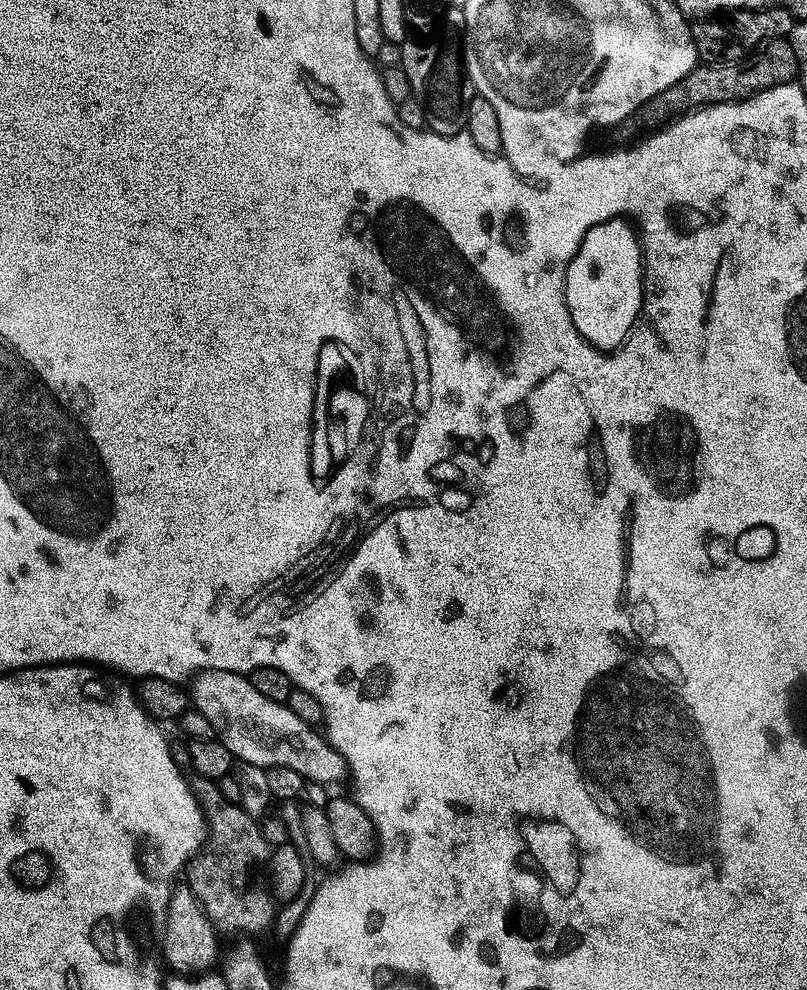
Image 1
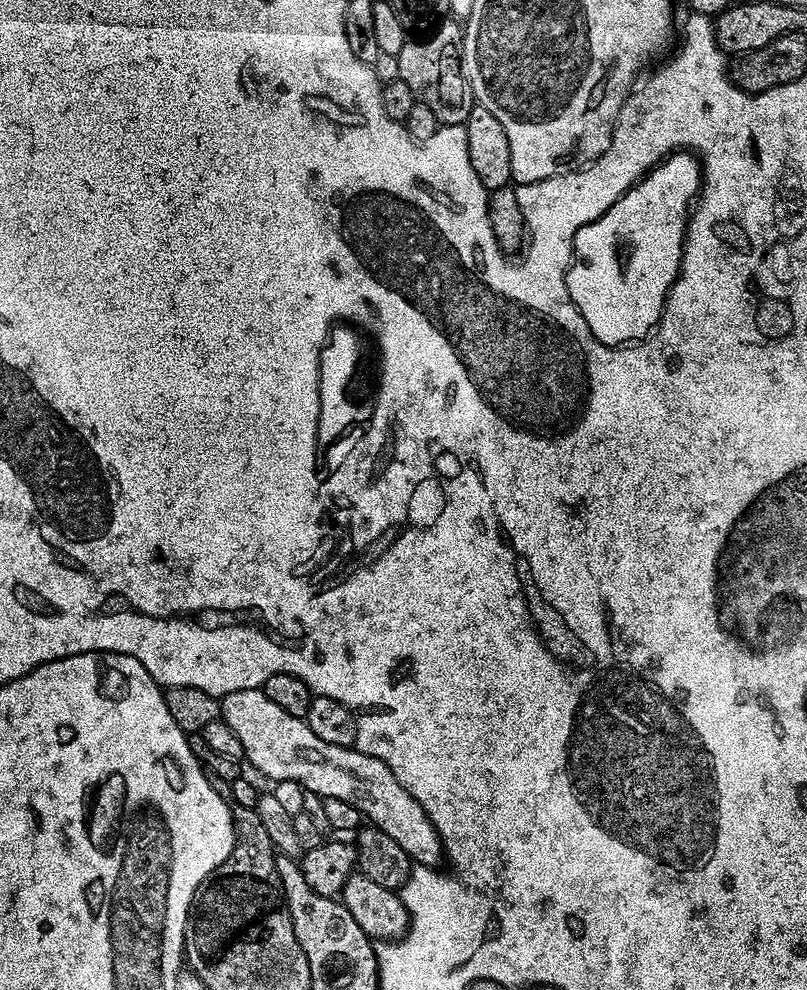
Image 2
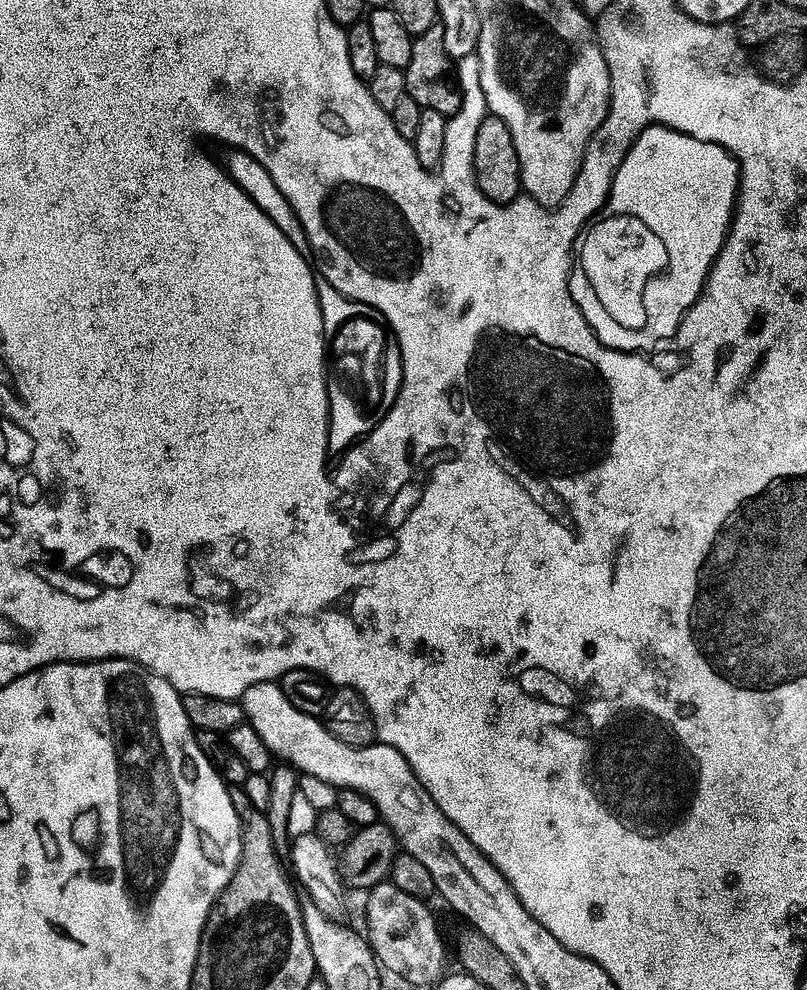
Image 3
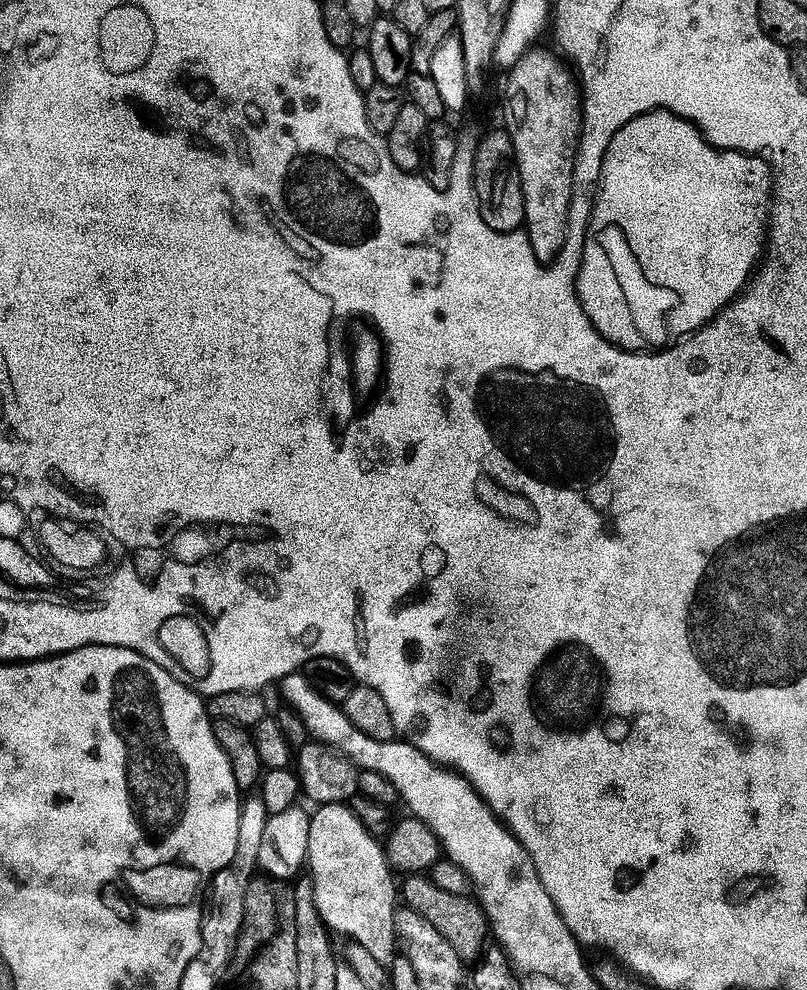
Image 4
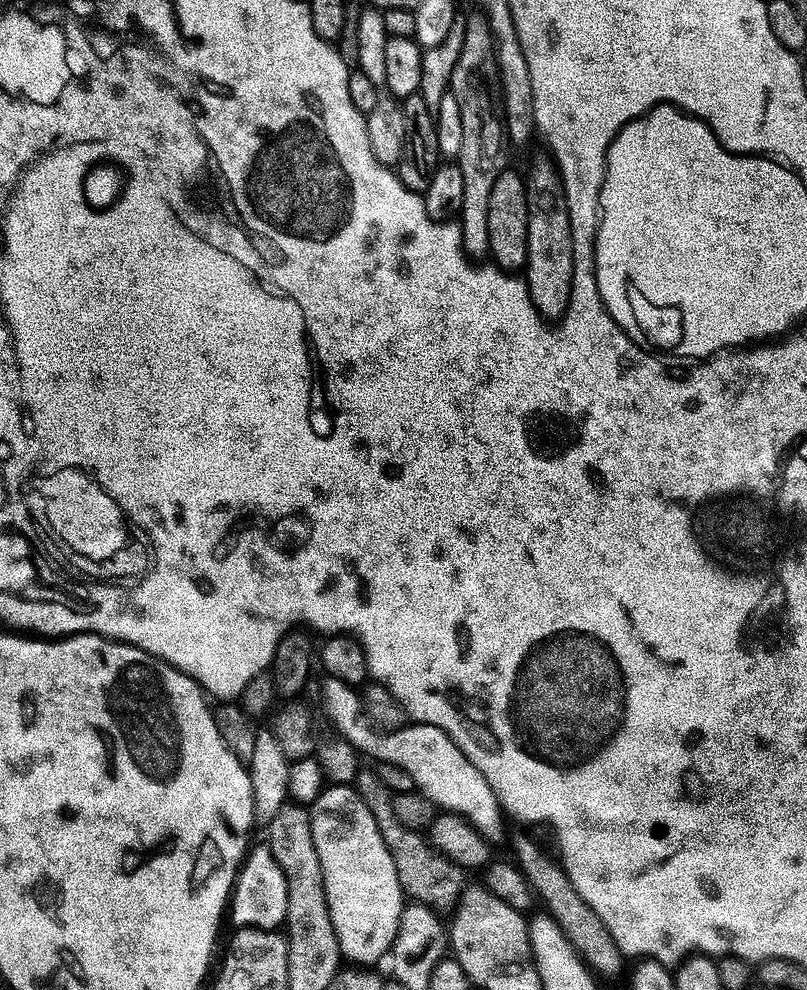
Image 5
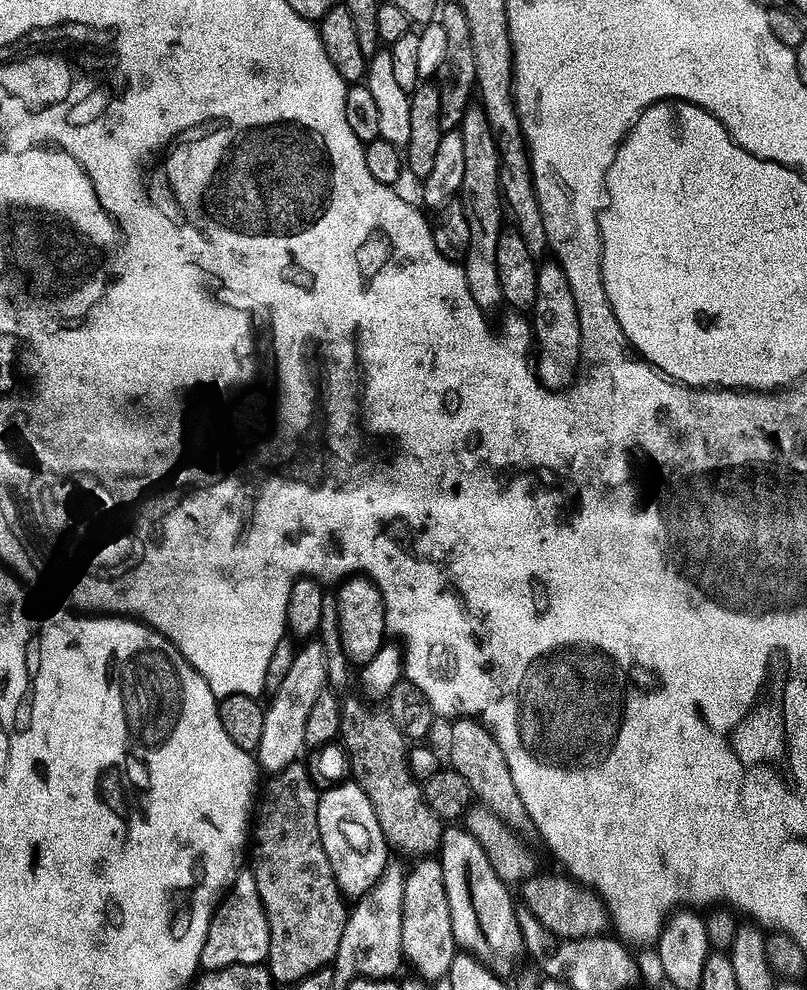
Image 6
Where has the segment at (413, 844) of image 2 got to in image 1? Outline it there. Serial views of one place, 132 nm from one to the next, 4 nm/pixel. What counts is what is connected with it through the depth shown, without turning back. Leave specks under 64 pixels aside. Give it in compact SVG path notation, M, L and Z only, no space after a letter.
M201 672L195 677L192 686L190 699L195 711L201 712L209 720L210 726L216 728L218 739L237 761L253 764L265 770L298 770L298 774L302 774L305 781L325 786L333 786L332 784L338 783L343 776L345 779L349 775L348 764L317 729L306 726L306 722L302 722L302 718L298 718L298 714L294 714L286 704L270 702L270 698L258 694L247 675L239 672Z

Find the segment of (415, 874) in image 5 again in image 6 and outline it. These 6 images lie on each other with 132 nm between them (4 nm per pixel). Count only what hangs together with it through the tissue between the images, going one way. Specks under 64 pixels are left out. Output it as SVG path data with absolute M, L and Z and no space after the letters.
M347 697L341 705L343 726L340 731L340 740L350 758L351 779L366 794L366 798L370 798L370 806L374 806L374 814L378 814L378 822L382 826L384 837L393 849L398 848L406 855L412 856L411 858L435 857L440 851L441 842L444 841L446 824L427 804L421 781L416 780L414 774L410 774L409 741L400 733L392 716L385 711L374 710L358 698L348 698L350 697Z

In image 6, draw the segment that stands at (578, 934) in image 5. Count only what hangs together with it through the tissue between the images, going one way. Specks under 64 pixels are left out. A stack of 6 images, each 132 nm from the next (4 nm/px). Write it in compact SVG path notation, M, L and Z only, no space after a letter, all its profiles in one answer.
M467 717L457 719L450 732L450 766L460 773L468 782L473 797L485 808L498 815L498 818L506 821L520 837L526 842L533 842L539 839L539 832L534 826L530 812L518 794L518 788L514 783L514 776L510 772L509 763L501 741L494 738L491 729L485 727L477 720L470 720Z

